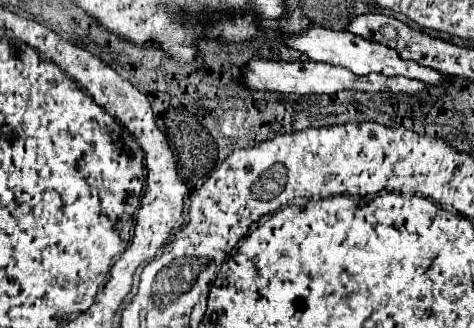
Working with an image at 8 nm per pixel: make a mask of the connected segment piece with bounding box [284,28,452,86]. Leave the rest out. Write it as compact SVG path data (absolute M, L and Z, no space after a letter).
M308 28L302 34L296 34L292 38L284 36L284 42L288 46L300 50L308 58L316 60L316 62L328 62L328 64L334 64L334 66L344 66L344 68L348 68L350 72L354 72L358 76L364 76L364 74L370 74L370 72L380 72L384 76L414 78L414 80L420 80L420 82L424 82L428 86L450 86L452 84L444 74L440 74L440 72L436 72L432 68L426 68L422 64L416 64L412 60L402 60L396 50L392 50L392 48L388 48L384 44L362 40L360 36L356 36L352 32L334 32L334 30L326 30L326 28Z

